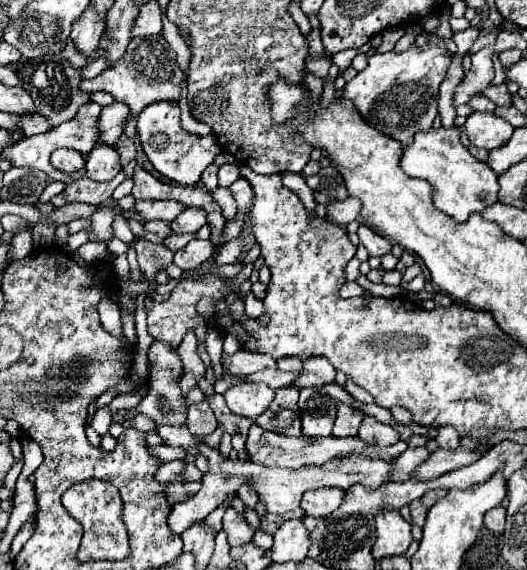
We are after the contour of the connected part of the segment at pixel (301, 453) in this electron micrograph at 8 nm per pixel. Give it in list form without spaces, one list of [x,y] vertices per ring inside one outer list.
[[[250,426],[248,430],[248,440],[246,440],[246,450],[250,454],[250,460],[262,466],[280,466],[280,468],[300,468],[300,466],[308,466],[308,464],[316,464],[322,466],[324,462],[332,460],[332,458],[340,458],[340,456],[348,456],[354,450],[364,450],[368,456],[378,456],[384,460],[394,460],[398,458],[404,450],[406,450],[406,442],[396,442],[392,446],[380,448],[380,446],[368,446],[366,442],[362,442],[360,438],[336,438],[336,436],[328,436],[328,438],[288,438],[282,434],[274,434],[268,430],[262,430],[260,426]]]

